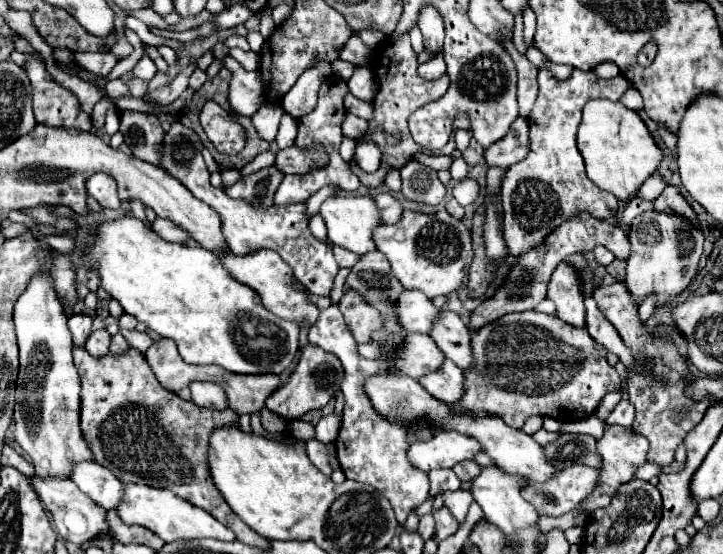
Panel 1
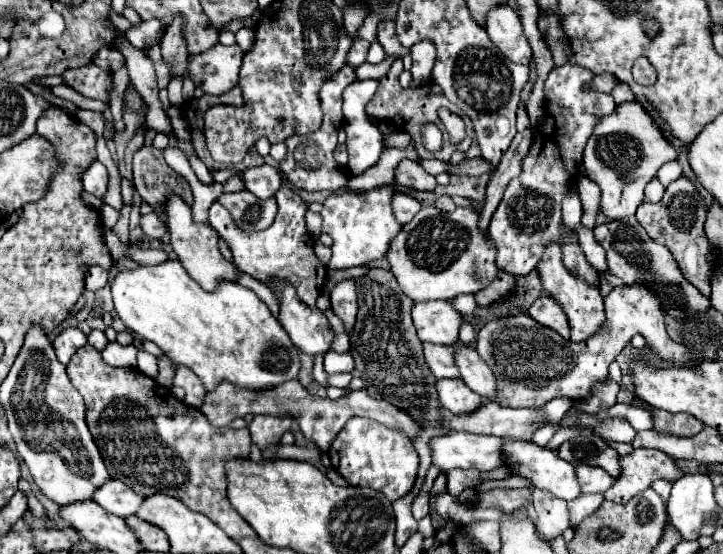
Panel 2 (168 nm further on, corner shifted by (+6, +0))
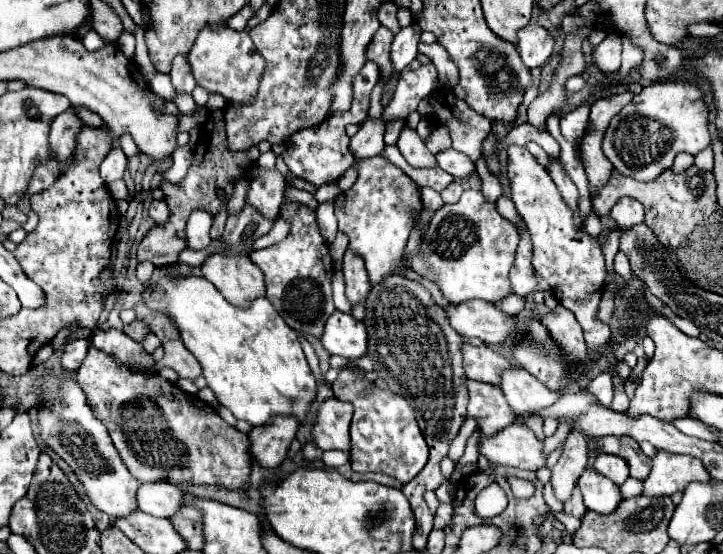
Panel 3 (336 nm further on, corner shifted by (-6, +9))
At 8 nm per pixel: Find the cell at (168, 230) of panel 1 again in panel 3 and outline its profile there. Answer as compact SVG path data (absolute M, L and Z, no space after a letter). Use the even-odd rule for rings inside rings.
M152 200L150 204L150 218L156 222L156 224L162 224L168 220L168 206L164 200Z

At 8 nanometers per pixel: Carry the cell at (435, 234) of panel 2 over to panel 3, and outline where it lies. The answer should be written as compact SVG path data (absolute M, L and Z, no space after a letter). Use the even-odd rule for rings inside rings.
M464 190L456 204L446 204L438 210L424 234L420 248L412 254L412 270L422 274L440 286L442 294L450 302L466 302L466 300L488 300L500 302L512 294L508 272L512 268L518 232L514 224L498 214L494 202L486 202L482 192Z

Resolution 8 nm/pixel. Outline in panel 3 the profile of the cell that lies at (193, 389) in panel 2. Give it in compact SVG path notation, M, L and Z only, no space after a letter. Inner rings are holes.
M170 340L164 344L164 356L160 361L155 361L157 371L168 367L174 372L178 372L180 378L188 378L188 380L196 380L202 374L200 362L196 360L196 356L180 342L180 340Z

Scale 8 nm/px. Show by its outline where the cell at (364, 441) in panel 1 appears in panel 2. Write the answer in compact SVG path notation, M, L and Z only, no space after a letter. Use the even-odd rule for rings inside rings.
M354 417L344 425L344 429L332 441L328 457L332 461L332 467L350 485L372 487L384 493L390 501L402 499L412 491L420 465L420 457L416 455L416 449L406 435L364 417Z

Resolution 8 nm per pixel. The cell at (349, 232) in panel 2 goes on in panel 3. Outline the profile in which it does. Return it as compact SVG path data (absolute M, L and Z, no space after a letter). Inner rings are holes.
M384 156L356 160L352 168L358 172L354 186L350 190L342 192L334 200L338 230L350 238L352 252L358 252L364 258L366 270L370 276L370 286L374 286L376 282L382 282L384 278L388 278L388 274L404 274L404 270L410 268L406 262L406 242L412 232L412 212L420 208L420 198L416 198L418 192L416 192L414 182L398 166L388 162Z

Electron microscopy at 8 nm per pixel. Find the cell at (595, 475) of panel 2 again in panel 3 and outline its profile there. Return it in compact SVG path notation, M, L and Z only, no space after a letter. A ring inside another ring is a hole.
M600 454L594 462L596 472L604 474L606 478L610 478L616 484L624 484L624 480L628 478L628 464L624 458L614 456L614 454Z

